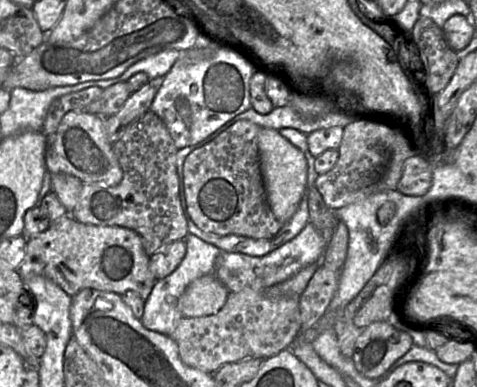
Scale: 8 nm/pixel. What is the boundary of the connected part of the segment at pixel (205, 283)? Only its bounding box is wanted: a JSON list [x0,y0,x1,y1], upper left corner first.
[179,275,229,318]

